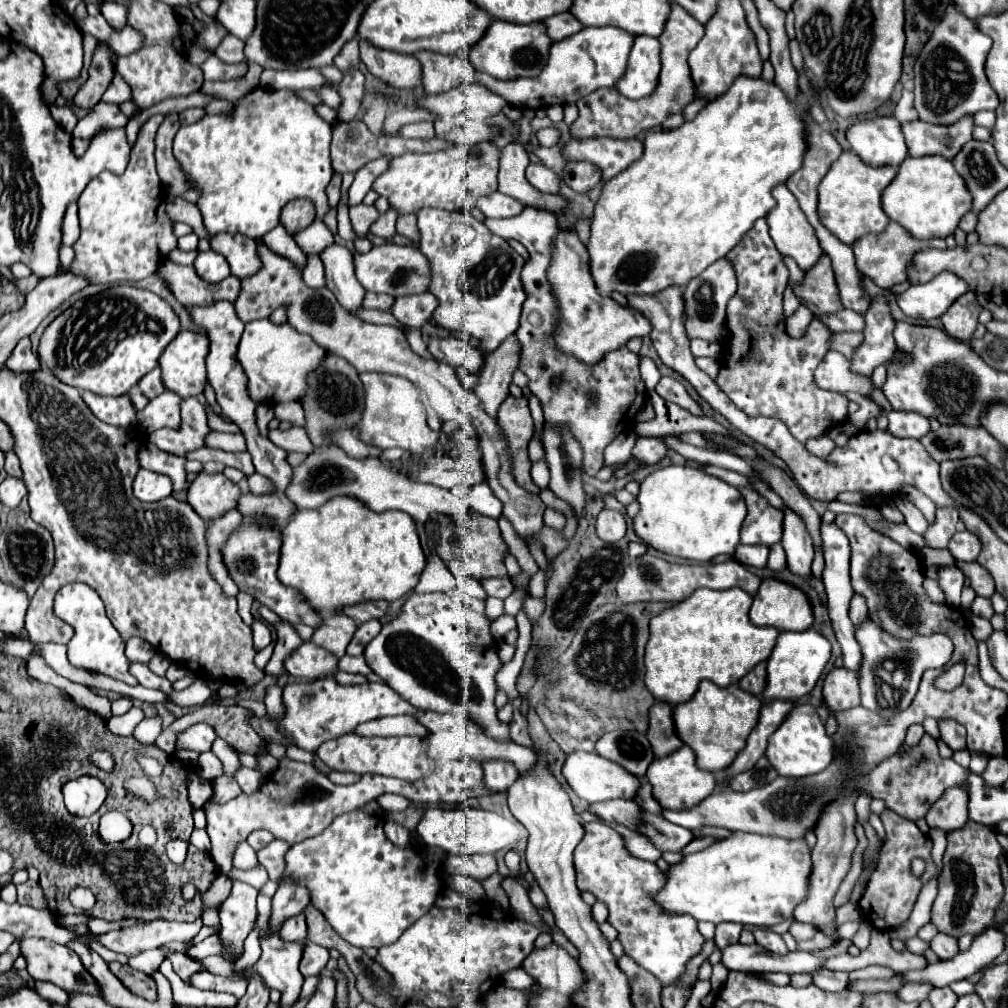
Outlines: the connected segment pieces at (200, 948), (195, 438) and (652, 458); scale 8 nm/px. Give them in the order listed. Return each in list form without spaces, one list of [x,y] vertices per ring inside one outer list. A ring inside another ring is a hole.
[[[208,936],[206,940],[202,940],[200,944],[196,944],[192,950],[187,950],[186,955],[193,960],[201,960],[205,956],[221,955],[224,950],[224,942],[220,942],[220,936]]]
[[[186,398],[182,402],[182,422],[178,428],[160,428],[150,434],[150,440],[160,450],[184,456],[192,450],[204,446],[204,436],[208,434],[206,410],[198,402],[198,398]]]
[[[638,438],[632,454],[642,460],[644,464],[660,462],[668,452],[668,446],[662,438]]]

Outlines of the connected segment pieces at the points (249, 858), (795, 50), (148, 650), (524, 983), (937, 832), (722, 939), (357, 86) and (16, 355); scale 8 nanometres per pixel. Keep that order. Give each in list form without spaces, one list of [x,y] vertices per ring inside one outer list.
[[[242,842],[236,852],[234,852],[234,868],[240,868],[240,870],[252,870],[258,866],[258,858],[256,858],[256,852],[246,844]]]
[[[796,38],[790,40],[790,52],[792,52],[792,64],[796,70],[804,70],[804,62],[802,62],[802,50],[800,44],[796,42]]]
[[[132,638],[128,644],[126,644],[126,656],[132,660],[132,662],[142,662],[142,664],[148,664],[148,660],[152,658],[154,654],[154,648],[140,640],[140,638]]]
[[[516,968],[516,970],[508,970],[508,974],[504,974],[502,982],[504,982],[504,986],[510,986],[510,988],[530,988],[536,980],[530,978],[522,968]]]
[[[932,828],[929,832],[929,837],[933,842],[932,860],[938,868],[941,868],[942,858],[947,846],[947,834],[938,828]]]
[[[720,922],[720,926],[716,926],[716,938],[714,938],[716,946],[722,950],[724,946],[738,942],[740,930],[742,930],[740,924],[734,924],[734,922]]]
[[[360,70],[344,72],[344,80],[338,84],[338,92],[342,96],[342,110],[336,120],[352,120],[360,112],[360,98],[364,94],[364,76]]]
[[[22,338],[18,346],[14,348],[12,356],[6,362],[8,370],[14,370],[14,374],[30,374],[32,370],[40,370],[40,360],[38,356],[30,350],[30,338]]]

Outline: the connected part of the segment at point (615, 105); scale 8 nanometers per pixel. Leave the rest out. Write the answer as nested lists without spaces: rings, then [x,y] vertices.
[[[672,2],[668,22],[664,24],[662,34],[658,36],[658,40],[662,44],[662,52],[660,52],[662,70],[660,70],[656,90],[650,96],[640,98],[640,100],[630,100],[630,98],[620,96],[620,92],[616,88],[594,90],[592,94],[588,94],[588,96],[580,98],[580,102],[576,102],[580,106],[580,116],[570,126],[572,138],[588,140],[588,138],[608,136],[608,138],[628,140],[628,138],[636,138],[640,132],[662,126],[662,122],[670,114],[680,114],[696,98],[696,86],[694,86],[694,80],[690,74],[688,54],[692,48],[696,48],[702,34],[704,34],[704,26],[700,22],[696,22],[696,18],[692,18],[692,14],[688,14],[682,6]]]

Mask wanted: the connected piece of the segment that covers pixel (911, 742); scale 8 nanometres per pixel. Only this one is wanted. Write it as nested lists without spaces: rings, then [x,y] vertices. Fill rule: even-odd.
[[[918,724],[910,726],[908,732],[906,732],[906,738],[904,738],[904,746],[916,746],[916,742],[920,742],[922,734],[924,734],[922,726],[918,726]]]

